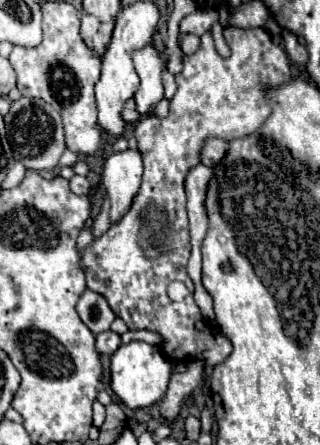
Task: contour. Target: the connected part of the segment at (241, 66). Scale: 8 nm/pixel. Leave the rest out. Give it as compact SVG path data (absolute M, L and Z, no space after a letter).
M228 26L224 28L224 40L232 50L228 58L216 52L212 32L206 32L200 50L192 56L184 56L184 70L176 76L178 90L170 100L168 116L140 118L134 136L144 158L142 186L130 210L80 252L88 288L102 294L114 314L120 316L130 330L156 330L166 340L162 352L168 360L204 360L208 362L206 366L216 366L228 358L232 352L228 336L204 320L192 294L182 302L172 302L166 292L174 280L184 282L192 292L192 280L186 272L190 236L184 180L188 172L200 164L204 140L244 138L262 128L272 112L266 90L274 90L292 80L290 60L284 48L272 44L264 28Z

